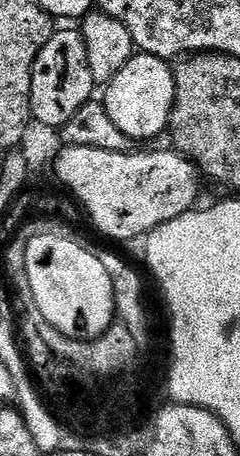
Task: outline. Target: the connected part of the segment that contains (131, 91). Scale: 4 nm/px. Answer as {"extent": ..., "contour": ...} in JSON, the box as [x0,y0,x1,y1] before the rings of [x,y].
{"extent":[103,53,175,140],"contour":[[[134,53],[133,58],[123,64],[123,72],[104,87],[103,94],[107,116],[115,120],[115,128],[119,128],[119,132],[134,140],[157,138],[168,131],[169,117],[175,104],[173,66],[154,54]]]}

